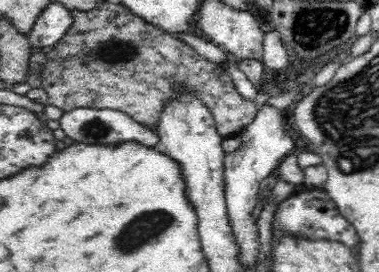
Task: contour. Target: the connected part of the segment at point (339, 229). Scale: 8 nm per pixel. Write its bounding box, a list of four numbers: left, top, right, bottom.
[273,187,359,248]

